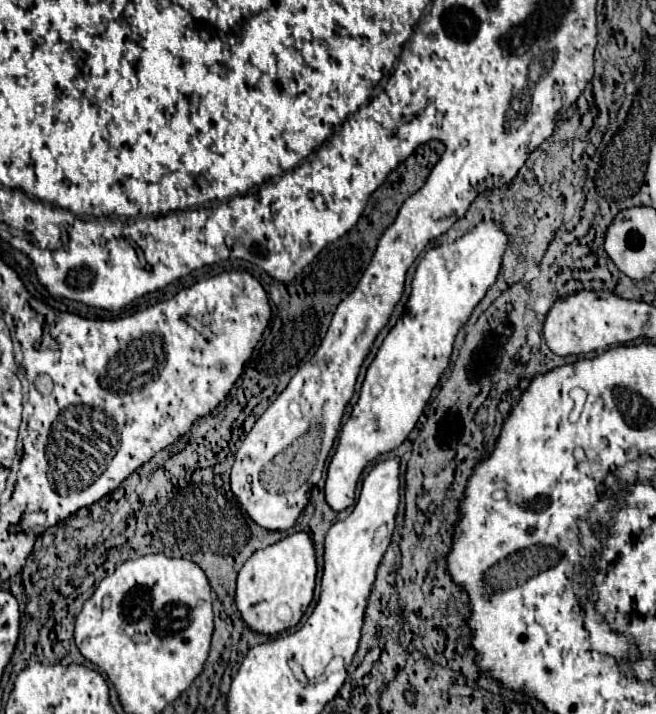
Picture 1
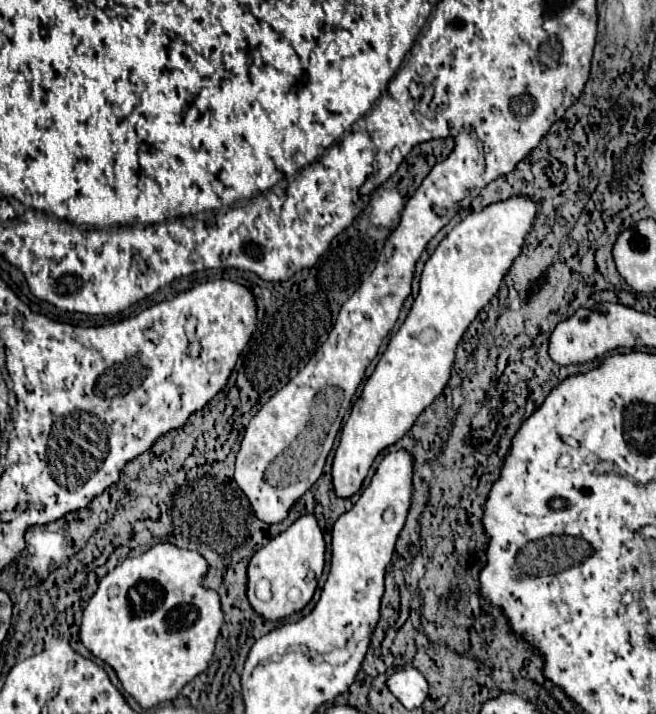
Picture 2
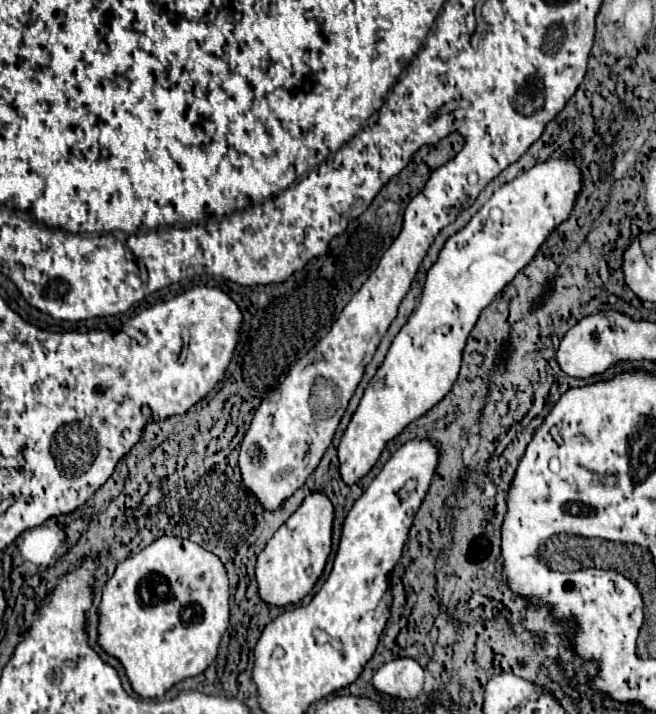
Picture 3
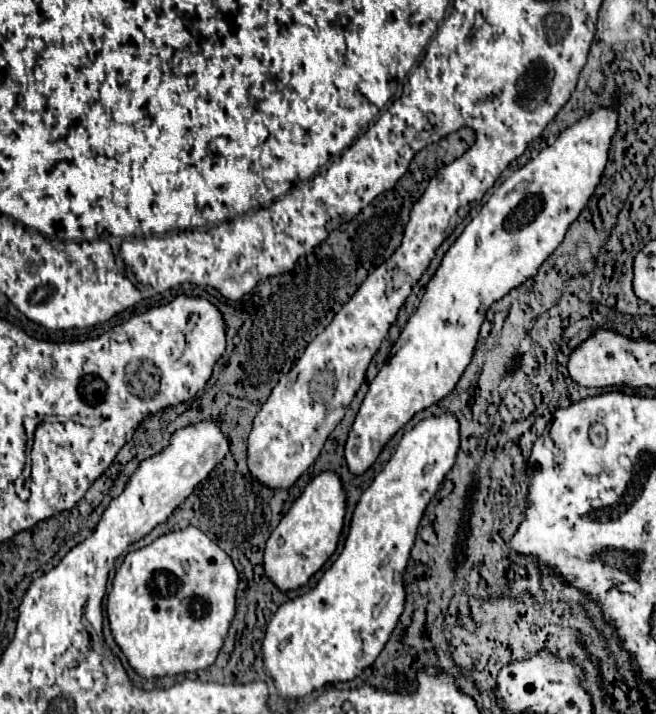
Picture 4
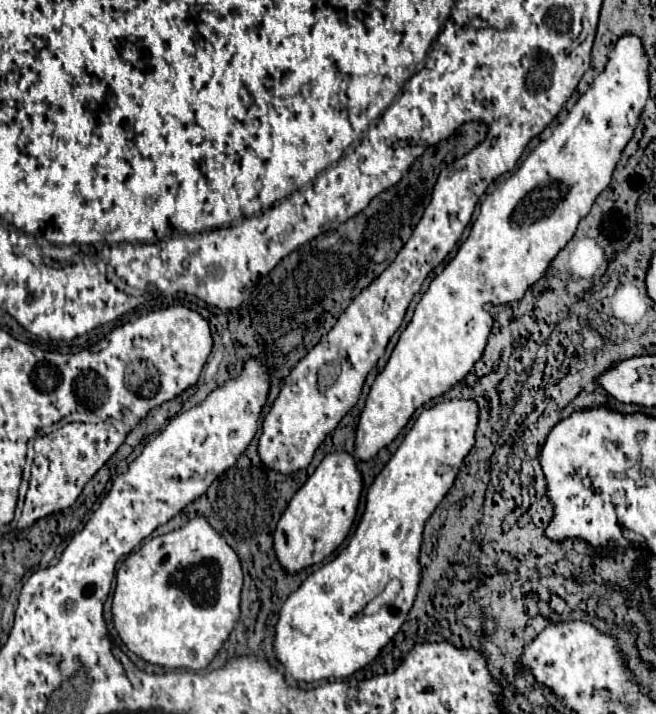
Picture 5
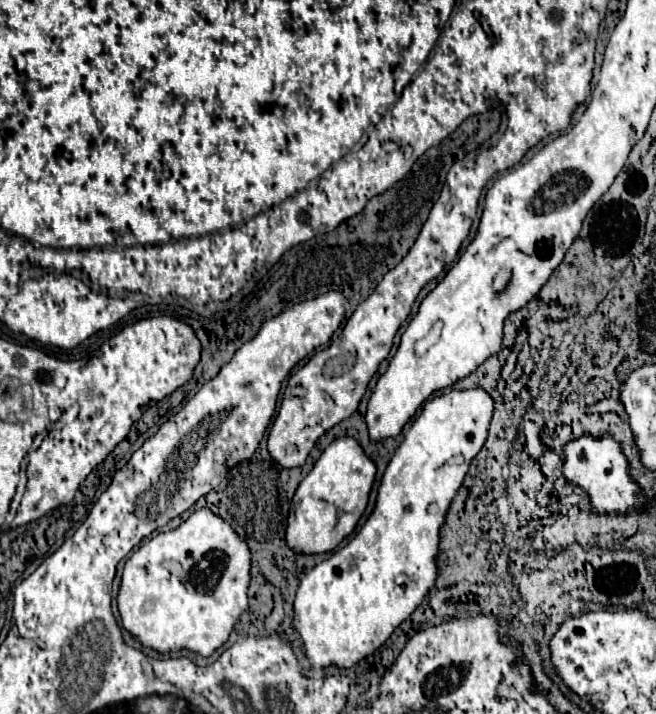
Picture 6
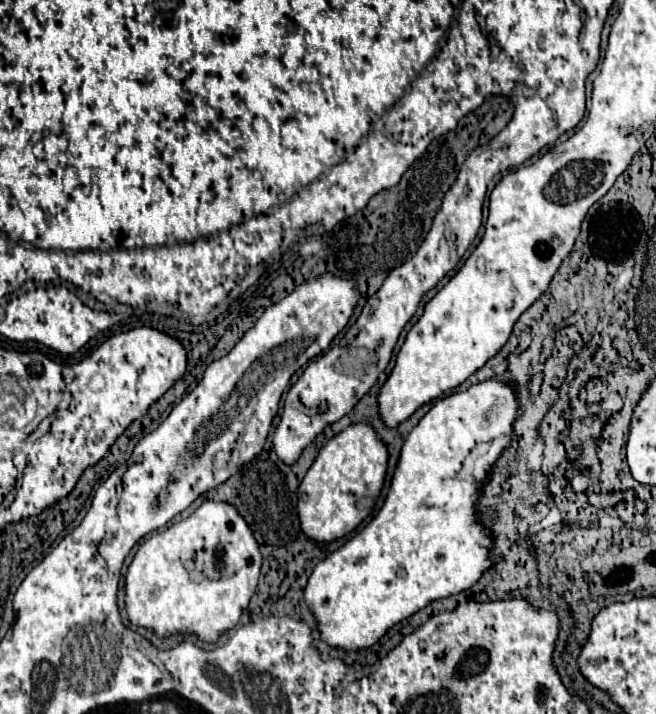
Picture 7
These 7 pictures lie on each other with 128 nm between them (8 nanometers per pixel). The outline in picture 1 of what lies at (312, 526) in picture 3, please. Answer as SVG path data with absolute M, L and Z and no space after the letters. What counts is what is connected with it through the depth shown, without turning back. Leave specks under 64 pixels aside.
M296 532L280 542L254 552L238 572L236 608L248 628L276 636L300 622L314 596L316 556L306 532Z

